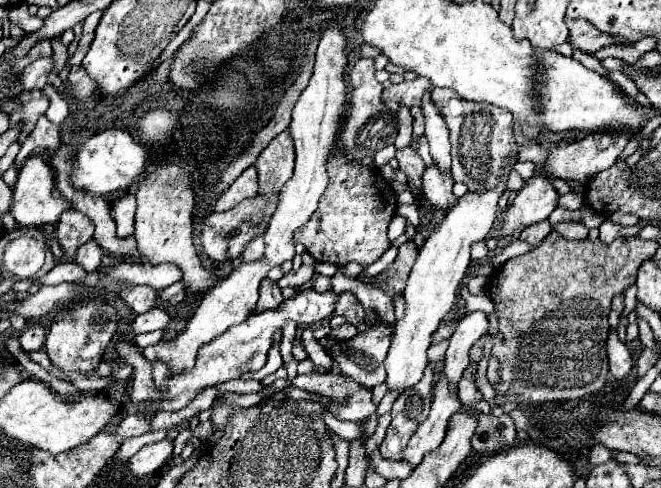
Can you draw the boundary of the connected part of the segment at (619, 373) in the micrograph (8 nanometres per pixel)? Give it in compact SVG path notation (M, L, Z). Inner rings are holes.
M611 331L607 339L607 357L609 357L609 373L621 385L629 377L633 361L631 361L627 345L619 341L615 331Z

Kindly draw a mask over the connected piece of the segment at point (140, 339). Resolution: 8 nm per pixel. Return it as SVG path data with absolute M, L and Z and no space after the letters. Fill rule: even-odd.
M157 330L145 334L140 334L135 336L135 345L139 349L146 348L150 345L157 344L163 337L163 331Z

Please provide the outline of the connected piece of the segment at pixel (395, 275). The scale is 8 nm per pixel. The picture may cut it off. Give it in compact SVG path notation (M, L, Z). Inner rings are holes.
M413 241L403 243L399 247L399 255L393 261L393 265L389 265L387 271L379 275L379 279L383 283L377 285L377 287L381 287L389 297L397 297L403 291L405 283L407 283L407 277L409 277L411 267L413 267L413 263L417 259L417 253L419 253L419 249L415 247Z

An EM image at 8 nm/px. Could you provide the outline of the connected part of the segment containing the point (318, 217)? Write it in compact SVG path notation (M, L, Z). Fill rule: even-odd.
M331 155L327 161L329 185L319 199L319 209L305 227L297 231L295 241L305 245L315 261L327 261L343 267L351 261L361 265L375 263L387 249L387 227L397 209L397 195L377 169L351 163L345 155Z

